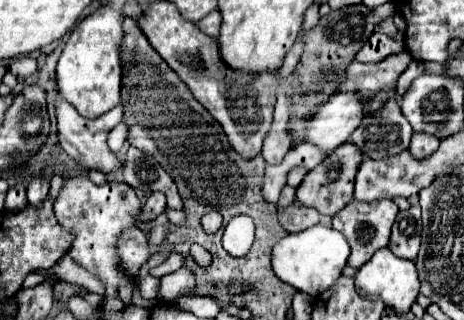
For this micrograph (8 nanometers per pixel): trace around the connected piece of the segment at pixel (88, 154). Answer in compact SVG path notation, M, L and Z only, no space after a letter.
M57 92L57 100L55 100L55 110L57 110L57 128L59 128L59 144L63 146L63 150L77 162L81 164L83 168L87 170L99 170L107 176L113 176L113 172L117 170L119 166L119 160L117 156L109 150L107 146L107 134L109 130L113 130L119 122L121 122L121 104L115 106L111 112L95 118L95 120L87 120L83 116L79 116L79 112L69 104L65 102L59 92Z

